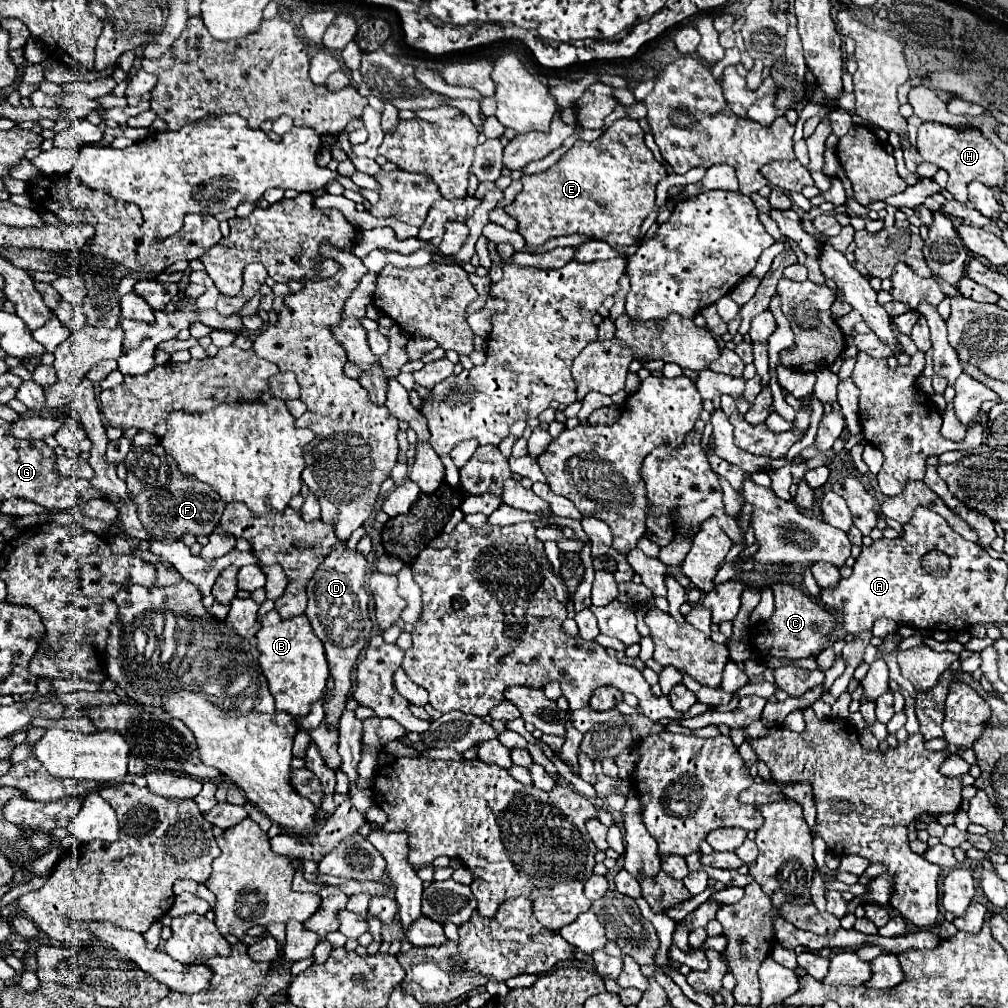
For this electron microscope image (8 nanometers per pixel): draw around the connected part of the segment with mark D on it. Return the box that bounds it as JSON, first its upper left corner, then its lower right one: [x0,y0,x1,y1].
[306,542,372,770]

